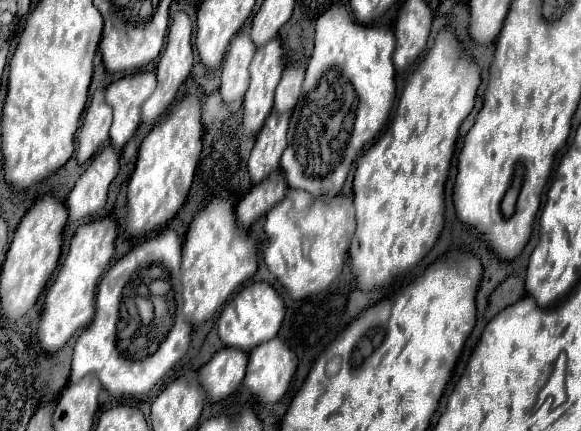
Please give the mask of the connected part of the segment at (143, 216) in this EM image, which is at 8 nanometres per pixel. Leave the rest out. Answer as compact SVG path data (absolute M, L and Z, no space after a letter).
M187 95L165 115L143 139L135 171L127 185L127 233L145 237L163 227L185 203L201 153L201 105L195 95Z

